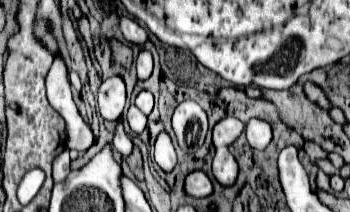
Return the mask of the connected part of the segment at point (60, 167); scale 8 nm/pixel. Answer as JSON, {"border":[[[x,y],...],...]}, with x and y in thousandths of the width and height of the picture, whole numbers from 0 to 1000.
{"border":[[[189,698],[189,708],[177,708],[154,745],[154,783],[149,783],[149,840],[154,840],[154,858],[189,849],[194,811],[200,811],[200,736],[194,736],[194,698]]]}

